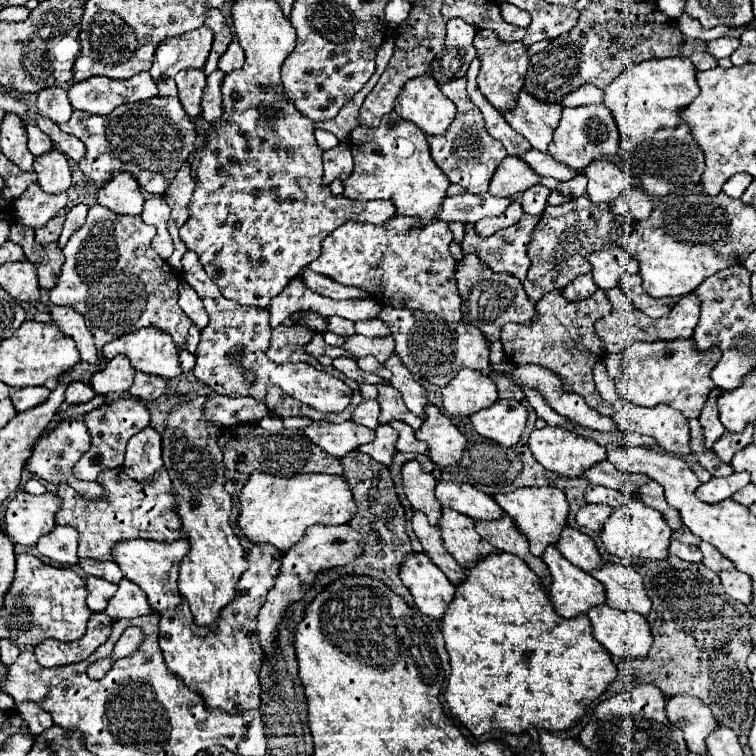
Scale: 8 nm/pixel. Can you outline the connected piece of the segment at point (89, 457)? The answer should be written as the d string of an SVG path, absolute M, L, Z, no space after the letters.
M117 398L111 404L103 404L99 408L91 410L91 412L87 412L85 414L85 424L87 424L89 434L91 434L91 448L73 466L73 474L79 480L89 482L89 480L97 480L99 472L103 472L103 470L123 466L125 446L127 446L129 438L149 426L149 408L147 408L145 402L135 400L135 398Z

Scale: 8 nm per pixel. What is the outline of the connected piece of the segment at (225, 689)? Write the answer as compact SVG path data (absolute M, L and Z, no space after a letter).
M247 542L245 548L249 568L237 582L237 594L233 602L221 610L213 628L195 626L185 600L181 600L177 608L159 614L159 646L163 650L167 668L173 674L179 674L189 688L197 690L207 706L233 714L257 708L261 704L257 670L263 662L263 652L257 640L257 612L273 588L283 554L275 546L257 546L253 542Z

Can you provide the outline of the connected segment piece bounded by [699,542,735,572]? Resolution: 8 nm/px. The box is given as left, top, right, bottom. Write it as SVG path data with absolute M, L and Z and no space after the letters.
M701 542L699 544L701 552L703 552L703 564L713 570L713 572L721 572L721 570L733 570L733 562L729 562L715 546L709 546L709 542Z

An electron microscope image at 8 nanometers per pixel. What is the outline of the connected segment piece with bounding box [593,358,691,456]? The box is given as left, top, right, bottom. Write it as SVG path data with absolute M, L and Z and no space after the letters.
M603 358L597 362L593 376L595 376L595 386L597 386L597 392L601 394L601 398L607 400L615 408L613 420L619 424L621 430L647 434L647 436L655 438L655 442L669 454L675 454L675 456L691 454L691 450L689 450L689 420L681 412L677 412L677 410L673 410L671 406L665 406L665 404L659 404L659 406L653 406L653 408L641 408L633 402L621 400L615 392L615 382L607 376L607 366L605 366Z

